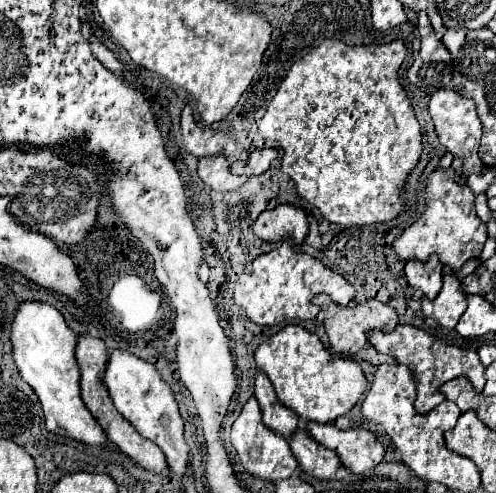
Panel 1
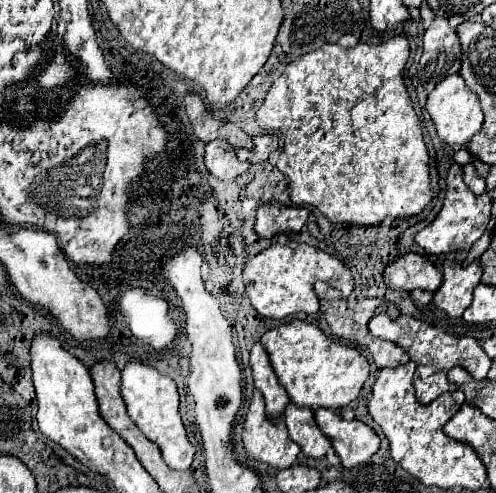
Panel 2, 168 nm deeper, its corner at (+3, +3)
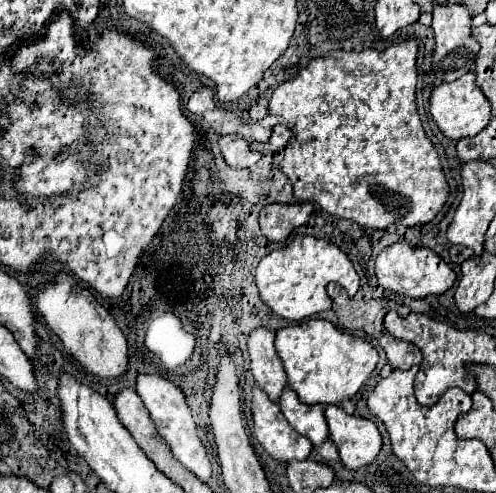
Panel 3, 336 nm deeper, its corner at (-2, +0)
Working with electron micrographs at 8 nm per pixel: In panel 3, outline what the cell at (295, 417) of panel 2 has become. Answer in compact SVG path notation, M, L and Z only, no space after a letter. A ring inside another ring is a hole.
M287 387L279 399L279 407L289 421L289 425L303 437L307 437L313 447L323 445L329 439L327 421L323 415L323 405L307 405L297 399L297 393Z

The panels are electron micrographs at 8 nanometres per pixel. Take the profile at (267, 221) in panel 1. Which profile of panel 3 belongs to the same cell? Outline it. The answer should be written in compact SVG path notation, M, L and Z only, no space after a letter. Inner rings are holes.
M297 203L297 205L265 205L259 215L261 233L271 241L279 243L285 241L293 229L305 225L313 211L311 203Z

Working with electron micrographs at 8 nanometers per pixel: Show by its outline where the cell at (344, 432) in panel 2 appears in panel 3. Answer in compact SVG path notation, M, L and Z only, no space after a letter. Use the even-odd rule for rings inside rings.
M327 405L325 417L329 423L329 435L337 445L341 461L347 469L355 471L373 463L381 451L381 435L373 421L347 415L337 405Z

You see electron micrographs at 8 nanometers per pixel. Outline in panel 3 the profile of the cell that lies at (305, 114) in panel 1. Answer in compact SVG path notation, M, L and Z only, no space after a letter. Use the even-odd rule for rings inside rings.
M407 39L401 41L385 51L377 51L377 49L363 49L363 51L351 51L343 57L319 57L309 61L309 65L305 69L301 69L293 79L281 83L275 91L273 97L269 101L269 115L279 117L293 133L289 145L285 147L283 153L283 161L281 161L281 169L283 173L289 177L289 181L293 183L293 195L295 197L305 197L301 201L309 201L309 203L319 203L329 215L339 217L339 219L349 219L355 221L361 227L371 227L371 229L385 229L391 223L403 223L405 227L413 227L413 225L423 225L429 223L439 209L443 207L443 203L447 201L449 195L449 185L445 181L445 175L441 171L441 163L439 163L439 155L433 147L433 143L427 139L419 113L417 113L417 105L415 105L415 85L417 85L417 41L415 39Z

